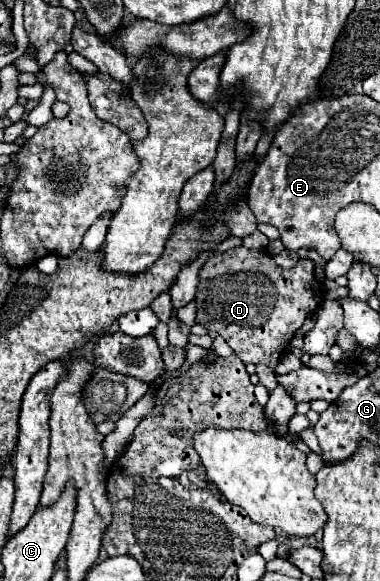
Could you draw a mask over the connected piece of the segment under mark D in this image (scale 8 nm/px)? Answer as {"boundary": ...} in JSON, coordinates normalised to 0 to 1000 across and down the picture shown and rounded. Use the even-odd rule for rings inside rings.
{"boundary":[[[645,423],[555,437],[529,465],[513,554],[550,571],[582,575],[645,627],[697,627],[724,640],[771,571],[850,520],[850,492],[829,482],[824,461],[824,448],[797,444],[771,465],[745,465],[713,451],[703,430],[655,430]]]}

